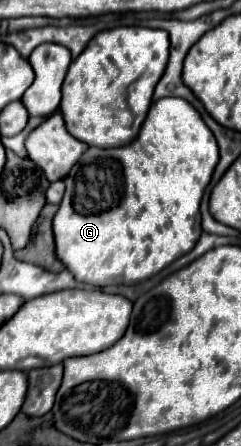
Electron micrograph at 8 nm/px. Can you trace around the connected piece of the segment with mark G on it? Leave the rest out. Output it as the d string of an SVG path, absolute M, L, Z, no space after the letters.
M159 98L151 104L149 114L141 126L139 136L127 144L127 146L119 146L119 148L89 148L79 162L73 166L73 170L69 172L69 176L65 178L67 190L63 196L63 202L53 218L53 232L55 232L55 246L57 246L57 256L59 260L67 266L67 270L81 282L89 282L89 284L97 284L97 286L107 286L107 284L115 284L115 282L123 282L123 284L135 284L141 280L147 280L151 276L155 276L157 272L161 272L163 268L167 268L171 262L175 262L177 258L185 256L189 250L193 250L193 246L197 244L197 238L201 236L201 218L199 218L199 204L203 198L203 192L211 180L211 174L215 170L219 162L219 148L217 142L211 134L211 130L205 126L205 122L201 120L201 116L197 114L197 110L185 102L183 98Z

